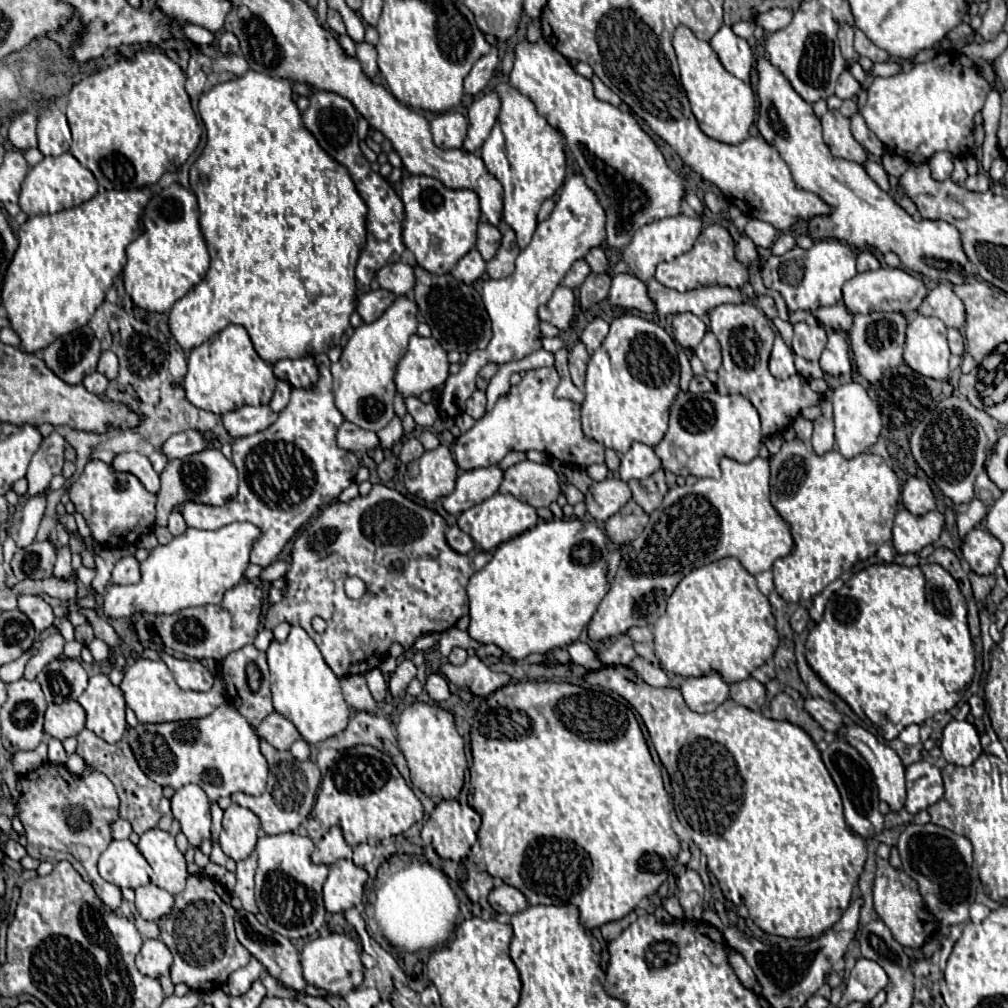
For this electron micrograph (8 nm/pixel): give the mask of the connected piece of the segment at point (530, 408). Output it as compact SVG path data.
M554 367L528 371L518 385L498 397L494 409L478 419L478 423L462 433L454 443L454 457L460 469L492 467L508 451L530 451L536 449L550 457L560 459L564 465L590 467L594 463L604 463L604 447L590 441L580 427L580 405L570 399L556 399L554 391L558 387L558 373Z

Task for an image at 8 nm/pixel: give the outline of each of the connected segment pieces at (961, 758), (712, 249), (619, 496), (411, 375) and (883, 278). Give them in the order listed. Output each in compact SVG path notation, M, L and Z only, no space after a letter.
M950 721L942 732L942 755L954 765L972 765L982 753L980 735L968 721Z
M714 223L714 225L708 225L700 233L692 251L676 257L670 263L660 263L656 267L656 279L664 287L680 291L680 293L690 291L690 289L698 289L698 287L706 287L706 285L726 285L732 289L740 289L744 283L748 283L748 269L736 261L734 243L732 243L728 229Z
M610 477L600 483L592 483L584 495L584 503L588 513L596 521L606 521L630 499L630 489L624 481Z
M412 335L404 357L396 363L396 389L404 399L420 397L424 391L432 391L446 381L448 367L448 355L438 341Z
M880 267L876 271L858 273L846 285L842 287L842 301L850 313L872 313L872 311L900 311L910 313L916 311L926 297L926 287L920 279L906 273L904 269L892 269L892 267Z

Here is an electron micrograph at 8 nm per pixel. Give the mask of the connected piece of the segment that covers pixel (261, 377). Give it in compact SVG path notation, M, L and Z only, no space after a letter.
M228 325L206 343L190 351L184 389L188 401L198 409L210 409L224 415L244 405L268 405L274 395L276 381L278 379L272 373L272 365L258 357L246 329L242 325Z

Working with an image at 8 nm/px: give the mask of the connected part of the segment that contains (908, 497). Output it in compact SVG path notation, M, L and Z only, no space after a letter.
M910 477L902 489L902 503L914 515L924 515L936 509L936 499L930 485L924 479Z

